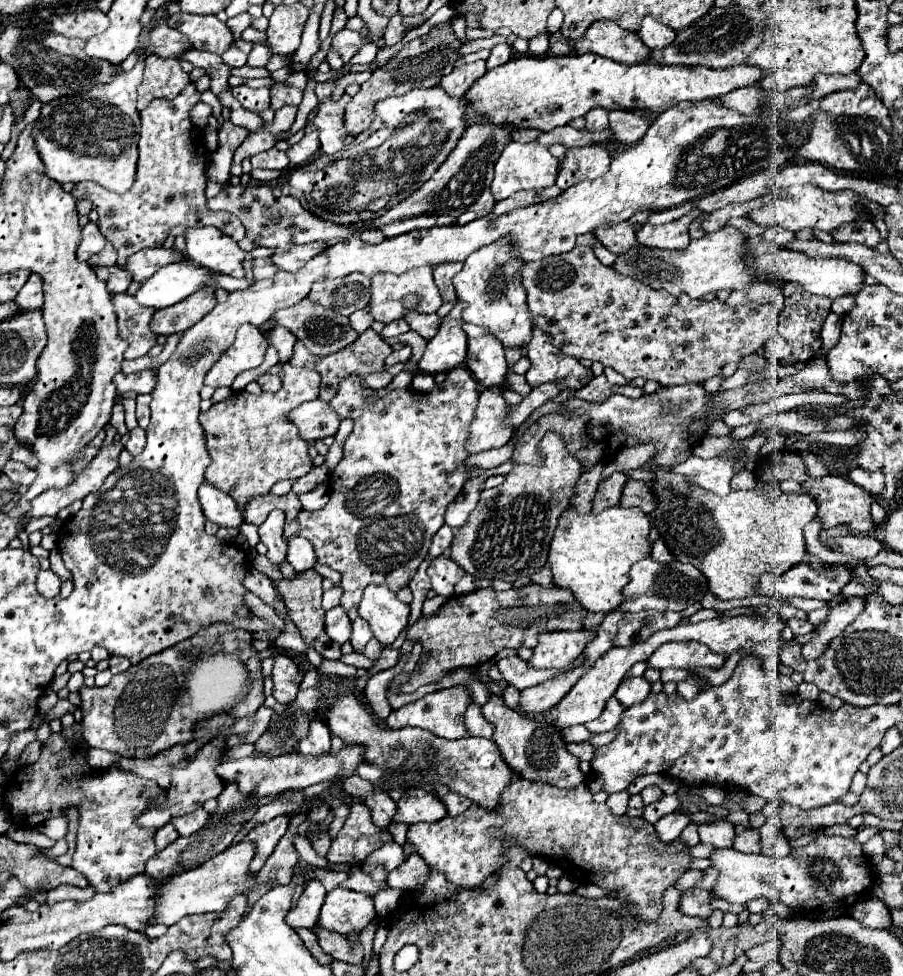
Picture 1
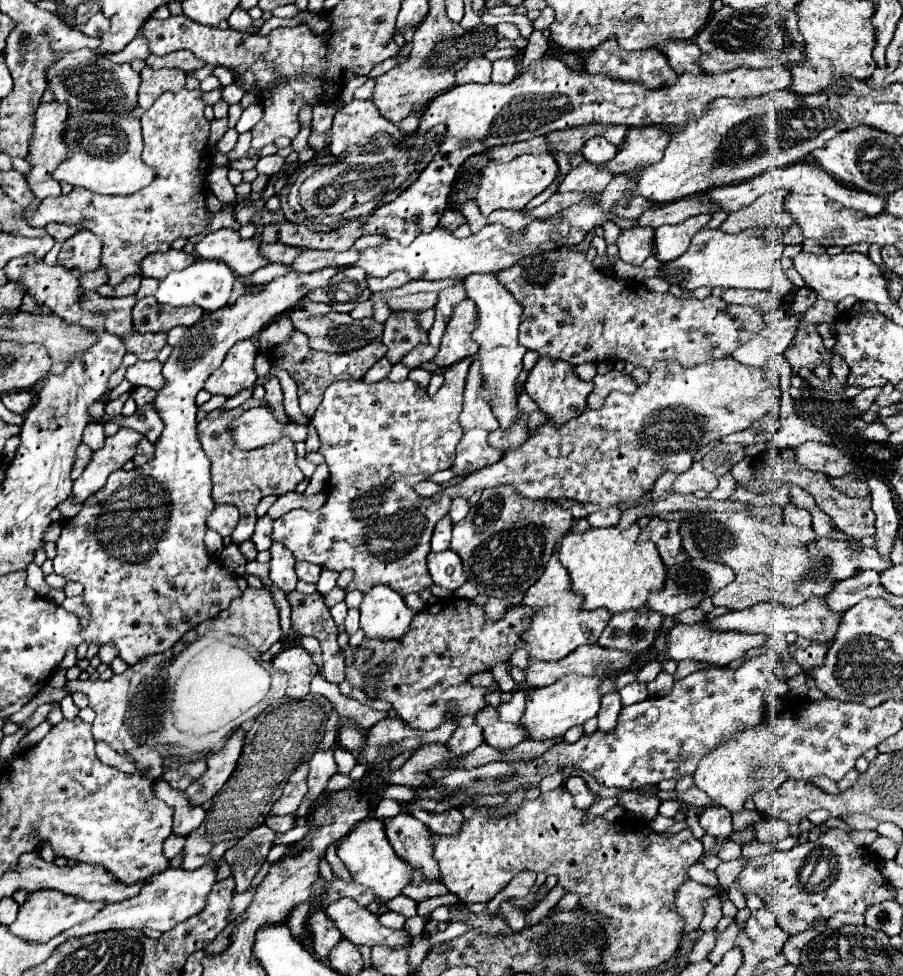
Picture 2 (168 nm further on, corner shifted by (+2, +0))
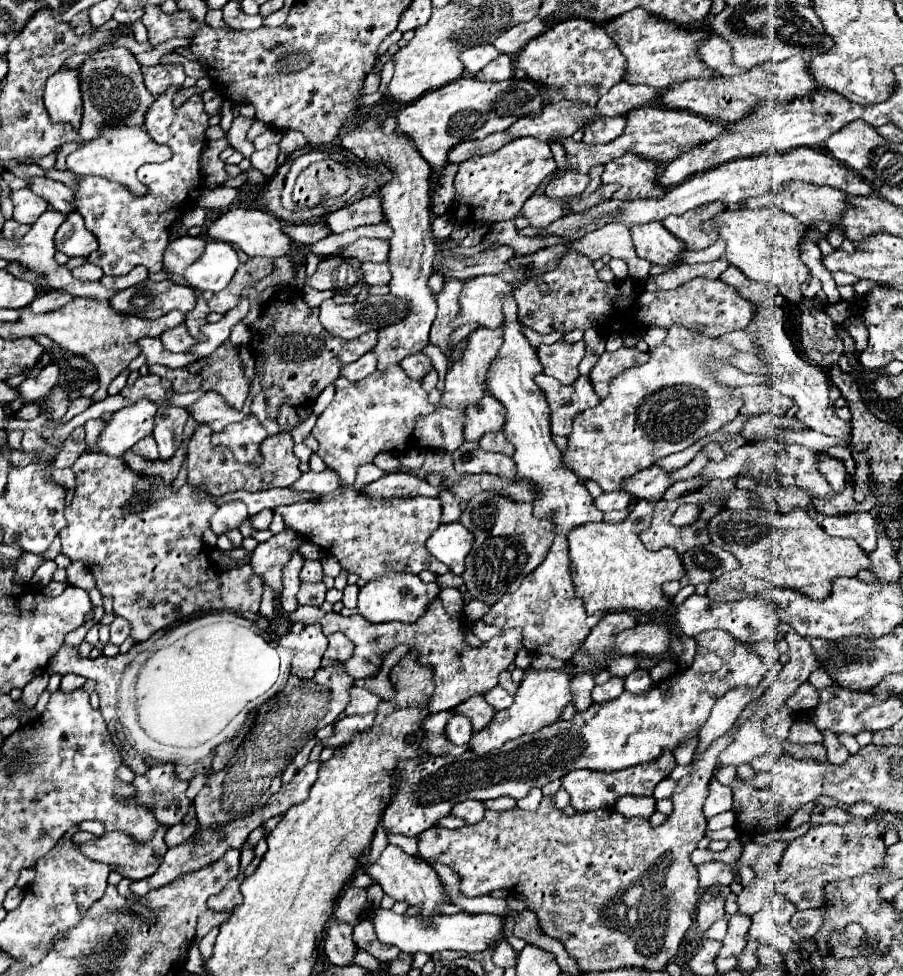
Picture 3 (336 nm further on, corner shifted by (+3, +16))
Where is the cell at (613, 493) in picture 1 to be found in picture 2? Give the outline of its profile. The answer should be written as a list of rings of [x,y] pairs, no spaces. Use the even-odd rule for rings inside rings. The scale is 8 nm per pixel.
[[[607,508],[607,510],[599,510],[599,512],[593,512],[587,516],[587,522],[591,526],[615,526],[619,522],[619,516],[621,516],[621,510],[619,508]]]

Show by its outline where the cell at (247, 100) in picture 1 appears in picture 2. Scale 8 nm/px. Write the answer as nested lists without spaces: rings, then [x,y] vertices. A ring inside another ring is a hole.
[[[229,84],[229,86],[223,88],[223,100],[229,102],[229,104],[239,102],[243,98],[243,94],[245,94],[245,90],[239,84]]]

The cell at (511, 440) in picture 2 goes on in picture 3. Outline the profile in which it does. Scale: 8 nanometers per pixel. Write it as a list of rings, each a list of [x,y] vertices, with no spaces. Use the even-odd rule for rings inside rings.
[[[502,432],[482,436],[482,442],[478,446],[484,452],[500,452],[500,454],[506,454],[506,456],[514,456],[514,448],[510,448],[510,444],[506,444],[506,438],[504,438]]]

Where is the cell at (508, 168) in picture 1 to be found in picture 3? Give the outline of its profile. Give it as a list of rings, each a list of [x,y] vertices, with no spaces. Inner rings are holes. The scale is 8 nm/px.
[[[516,138],[496,150],[494,154],[472,156],[458,166],[454,178],[456,196],[452,200],[452,218],[460,224],[468,222],[502,222],[516,218],[524,202],[536,192],[536,188],[556,170],[556,162],[548,142],[534,138]]]

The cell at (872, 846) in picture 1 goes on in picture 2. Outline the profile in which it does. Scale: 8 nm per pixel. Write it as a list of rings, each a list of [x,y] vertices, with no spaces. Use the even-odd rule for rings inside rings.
[[[853,830],[851,832],[851,840],[855,842],[855,844],[859,844],[859,846],[871,846],[873,844],[873,840],[877,838],[879,834],[875,832],[875,830]]]

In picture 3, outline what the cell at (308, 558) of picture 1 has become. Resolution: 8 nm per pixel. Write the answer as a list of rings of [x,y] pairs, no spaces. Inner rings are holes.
[[[306,560],[304,568],[300,572],[300,580],[302,582],[322,582],[324,572],[322,572],[322,564],[318,560]]]

